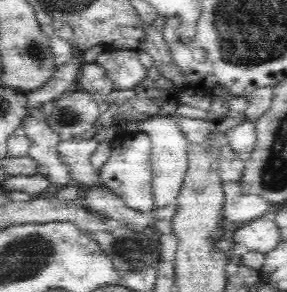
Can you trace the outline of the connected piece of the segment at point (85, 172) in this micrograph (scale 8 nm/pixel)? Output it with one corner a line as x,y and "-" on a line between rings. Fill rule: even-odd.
72,138
58,144
58,156
60,160
70,168
72,182
78,186
94,186
98,182
98,170
92,168
90,156
94,154
98,142
94,138
82,140

